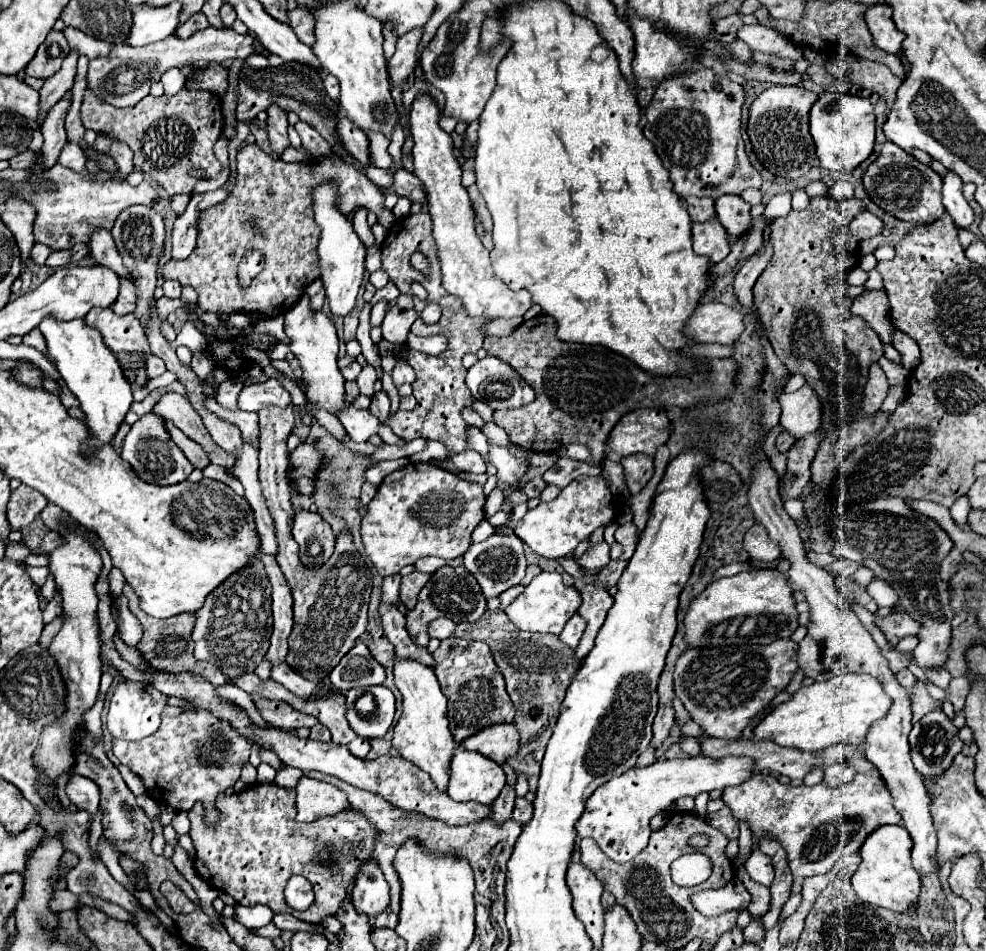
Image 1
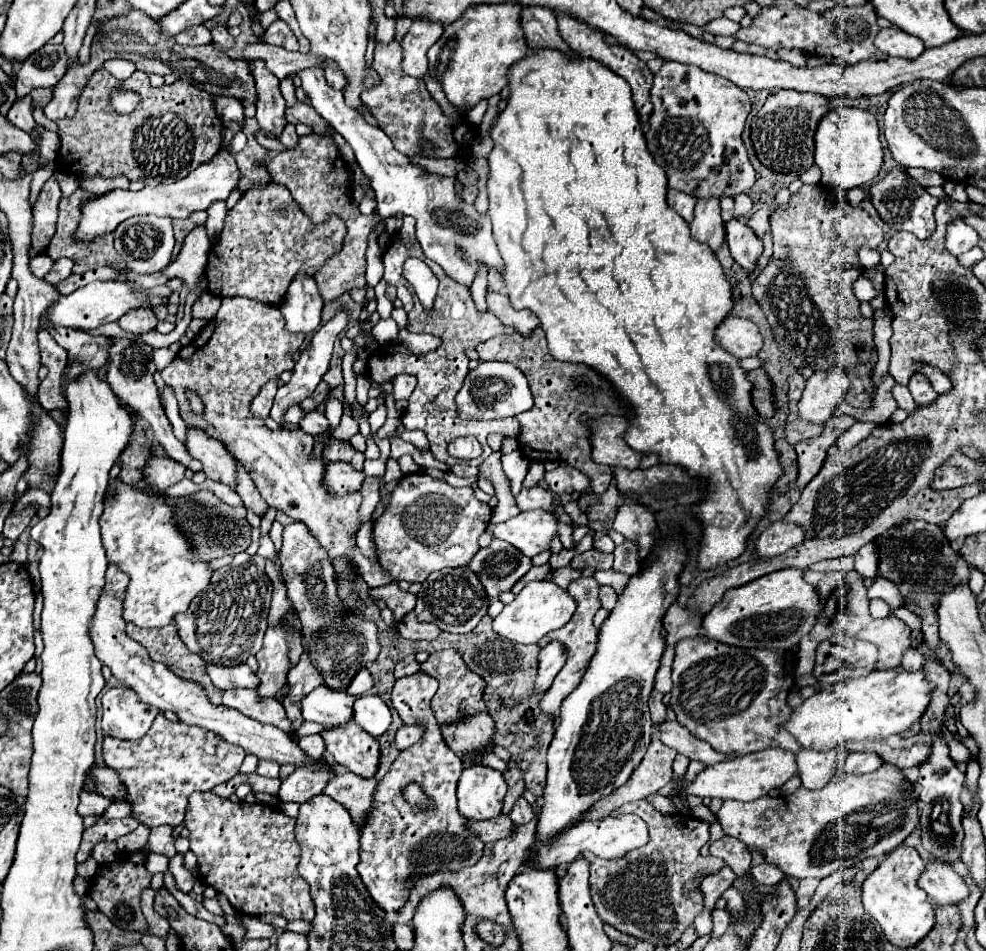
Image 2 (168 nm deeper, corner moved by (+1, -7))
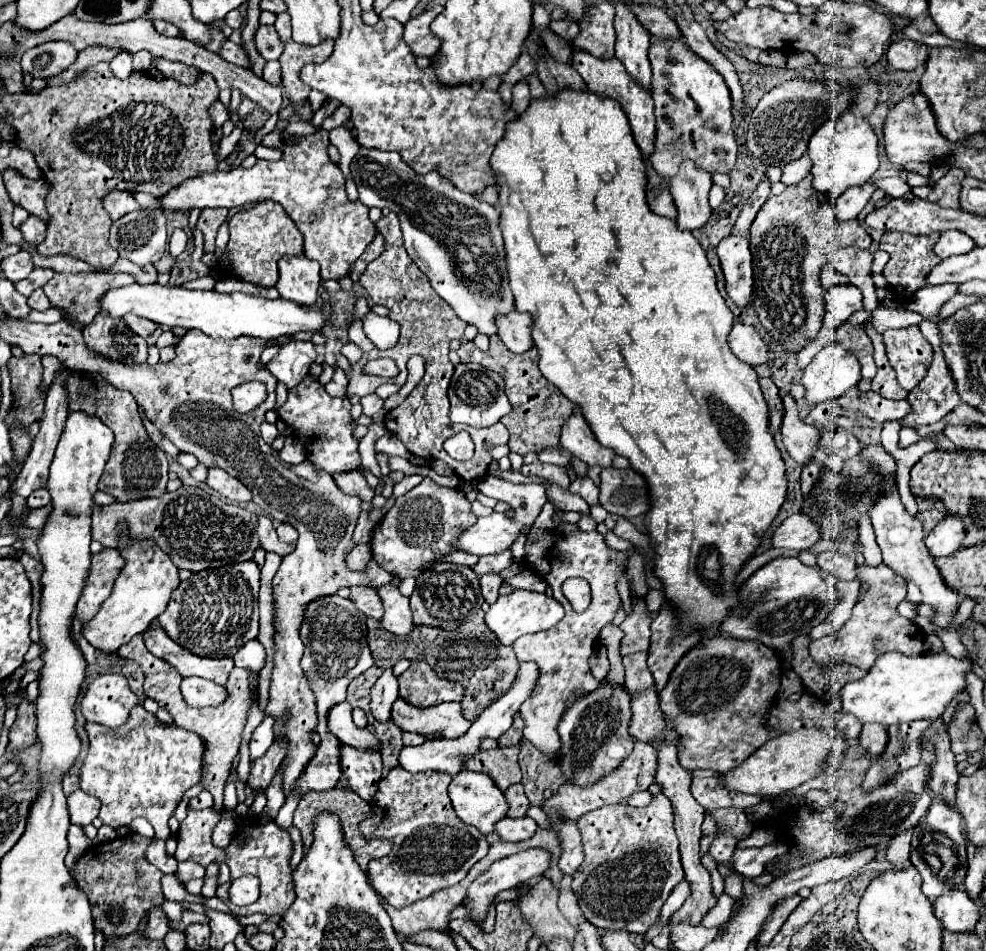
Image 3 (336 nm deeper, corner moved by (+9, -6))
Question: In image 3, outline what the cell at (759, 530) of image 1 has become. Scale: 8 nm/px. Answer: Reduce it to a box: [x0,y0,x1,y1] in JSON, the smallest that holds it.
[772,512,820,550]

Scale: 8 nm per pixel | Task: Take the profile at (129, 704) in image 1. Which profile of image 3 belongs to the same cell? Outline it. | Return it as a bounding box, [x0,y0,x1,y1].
[80,672,138,728]

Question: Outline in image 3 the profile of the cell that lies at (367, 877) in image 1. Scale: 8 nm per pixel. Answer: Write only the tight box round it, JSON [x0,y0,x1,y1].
[360,766,488,908]

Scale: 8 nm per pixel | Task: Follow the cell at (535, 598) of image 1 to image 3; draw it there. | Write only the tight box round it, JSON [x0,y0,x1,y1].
[486,590,564,646]

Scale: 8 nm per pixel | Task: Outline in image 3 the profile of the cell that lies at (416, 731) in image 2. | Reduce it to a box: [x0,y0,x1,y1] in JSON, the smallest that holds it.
[402,732,438,746]

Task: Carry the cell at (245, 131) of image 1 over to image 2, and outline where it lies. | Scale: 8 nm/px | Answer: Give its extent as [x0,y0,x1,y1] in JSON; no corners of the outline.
[206,201,226,241]

